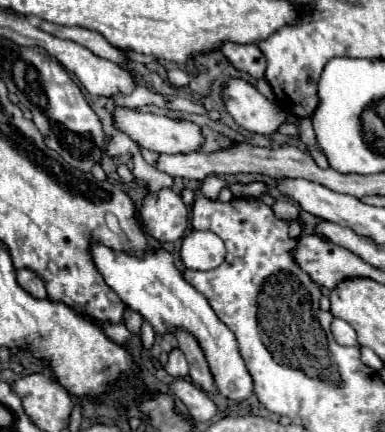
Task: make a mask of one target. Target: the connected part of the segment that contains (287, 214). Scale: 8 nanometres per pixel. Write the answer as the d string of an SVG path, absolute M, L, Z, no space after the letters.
M285 197L277 198L275 204L271 206L273 214L285 222L291 222L291 220L297 220L299 218L299 208L293 204L290 199Z

